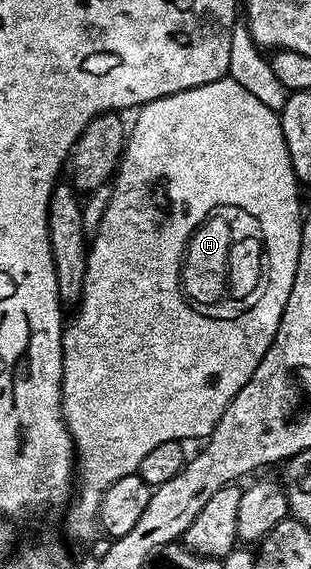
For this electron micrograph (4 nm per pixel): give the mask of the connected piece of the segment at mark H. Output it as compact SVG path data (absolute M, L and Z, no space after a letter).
M216 201L212 205L208 207L204 207L204 211L202 213L202 218L198 223L195 224L194 228L189 228L189 232L186 232L186 241L181 244L181 250L176 254L176 262L179 267L180 272L180 282L179 282L179 290L180 295L183 296L183 302L188 303L188 307L192 307L192 311L196 311L196 315L203 315L202 321L204 323L221 323L221 321L227 319L232 323L238 320L240 313L238 311L224 311L223 313L218 310L218 289L220 289L220 283L222 283L222 277L218 277L218 273L222 273L222 267L226 269L226 263L228 263L228 257L232 257L234 255L234 251L236 247L240 247L241 245L248 245L250 243L256 243L258 245L268 245L267 242L264 241L263 230L264 222L258 221L255 213L250 213L250 208L242 209L242 204L235 204L231 201Z

